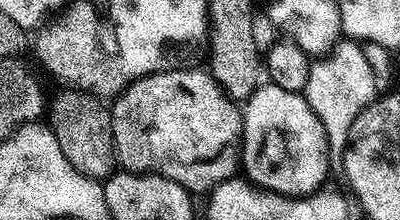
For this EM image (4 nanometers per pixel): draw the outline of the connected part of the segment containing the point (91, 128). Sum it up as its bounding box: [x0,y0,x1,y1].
[49,94,117,180]

